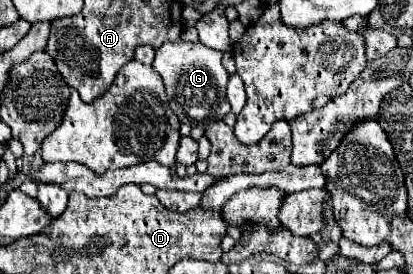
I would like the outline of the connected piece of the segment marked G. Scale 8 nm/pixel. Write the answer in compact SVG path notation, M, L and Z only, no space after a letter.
M184 40L164 42L164 46L156 50L152 66L162 76L166 94L170 98L170 108L174 110L174 114L182 124L208 126L214 120L222 120L230 112L226 100L228 72L222 66L220 50L212 50L202 42L184 42Z

